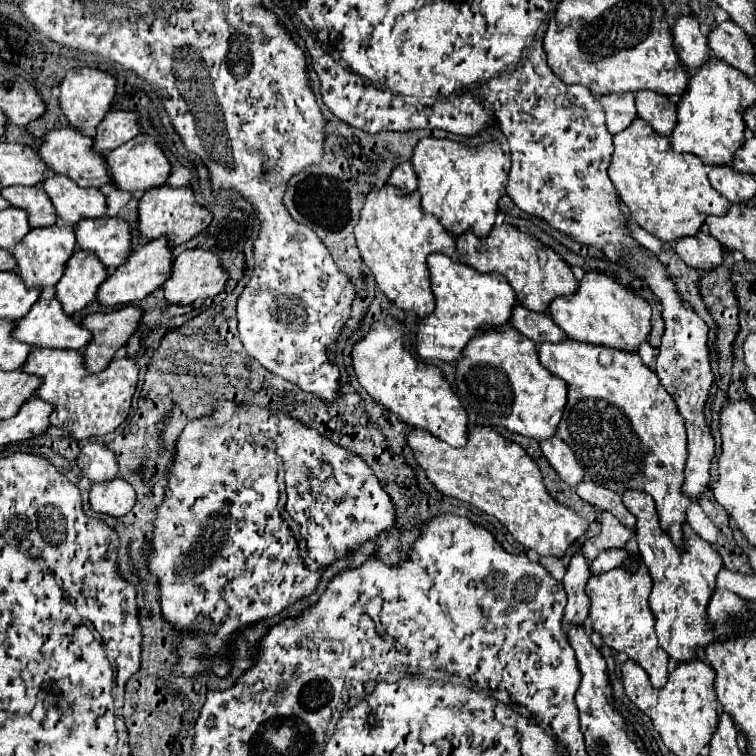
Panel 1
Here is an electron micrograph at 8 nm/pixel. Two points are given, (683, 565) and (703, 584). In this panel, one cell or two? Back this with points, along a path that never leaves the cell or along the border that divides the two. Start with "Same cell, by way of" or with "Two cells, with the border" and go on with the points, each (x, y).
Same cell, by way of (692, 576)

